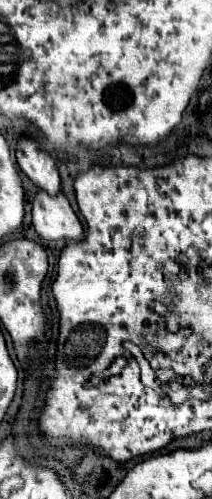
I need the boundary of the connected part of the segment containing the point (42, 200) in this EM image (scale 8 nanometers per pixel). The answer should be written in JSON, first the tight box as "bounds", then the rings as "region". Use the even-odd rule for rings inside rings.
{"bounds":[32,190,84,240],"region":[[[38,190],[32,202],[32,224],[44,240],[80,240],[84,236],[64,192],[52,196],[46,190]]]}

